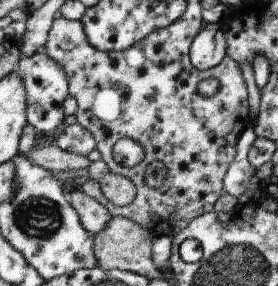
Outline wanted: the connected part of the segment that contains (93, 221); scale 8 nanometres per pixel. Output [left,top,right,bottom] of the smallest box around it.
[70,180,113,237]

